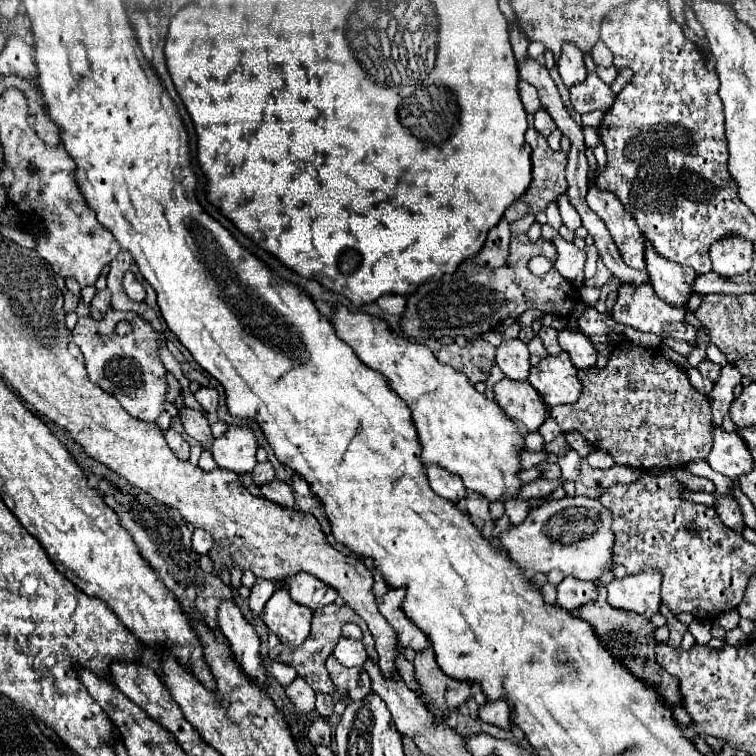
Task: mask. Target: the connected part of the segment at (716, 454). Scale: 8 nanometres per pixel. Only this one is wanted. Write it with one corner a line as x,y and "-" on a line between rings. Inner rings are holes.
711,423
711,427
713,427
713,449
707,455
709,467
733,481
739,475
749,473
753,469
753,459
749,449
745,449
741,437
737,437
735,431
733,433
723,431
715,423

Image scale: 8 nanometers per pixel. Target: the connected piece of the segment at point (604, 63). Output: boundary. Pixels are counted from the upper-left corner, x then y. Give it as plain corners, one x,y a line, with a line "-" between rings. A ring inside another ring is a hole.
597,41
597,45
593,47
591,55
593,55
593,61
597,65
601,65
601,67
611,67
613,65
613,53
605,47
603,41

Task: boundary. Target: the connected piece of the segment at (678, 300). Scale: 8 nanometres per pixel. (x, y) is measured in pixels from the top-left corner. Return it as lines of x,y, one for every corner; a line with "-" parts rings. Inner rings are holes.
645,239
645,269
655,293
661,299
681,307
689,303
693,295
691,283
695,281
697,273
691,267
661,257
647,239

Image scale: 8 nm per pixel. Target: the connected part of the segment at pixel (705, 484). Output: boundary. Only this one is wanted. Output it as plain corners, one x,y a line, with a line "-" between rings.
683,467
675,471
675,477
677,477
677,481
679,481
685,489
689,489
689,491
705,491
705,493
713,493
713,491
715,491
715,485
713,485
709,479
697,477
697,475
689,473
689,471
683,469

